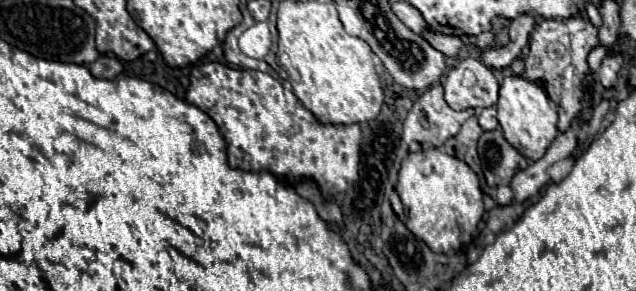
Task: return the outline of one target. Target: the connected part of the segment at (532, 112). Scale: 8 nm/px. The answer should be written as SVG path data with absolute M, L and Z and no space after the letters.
M518 75L504 77L498 95L500 95L498 97L498 123L502 127L504 137L526 159L538 161L558 135L558 129L556 129L558 107L556 107L556 103L548 97L546 89L540 83L530 81L522 75L520 77Z

